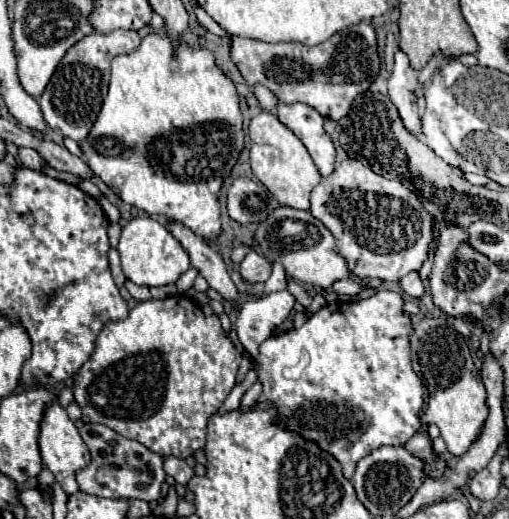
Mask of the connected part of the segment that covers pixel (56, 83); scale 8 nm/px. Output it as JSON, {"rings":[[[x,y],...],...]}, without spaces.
{"rings":[[[117,29],[109,35],[91,33],[77,41],[63,57],[59,67],[55,69],[55,75],[47,83],[45,93],[39,97],[39,107],[43,111],[43,117],[47,125],[75,141],[83,141],[93,127],[97,113],[103,105],[107,83],[109,83],[109,65],[111,59],[117,55],[127,55],[135,51],[141,45],[141,37],[137,31],[123,31]]]}

